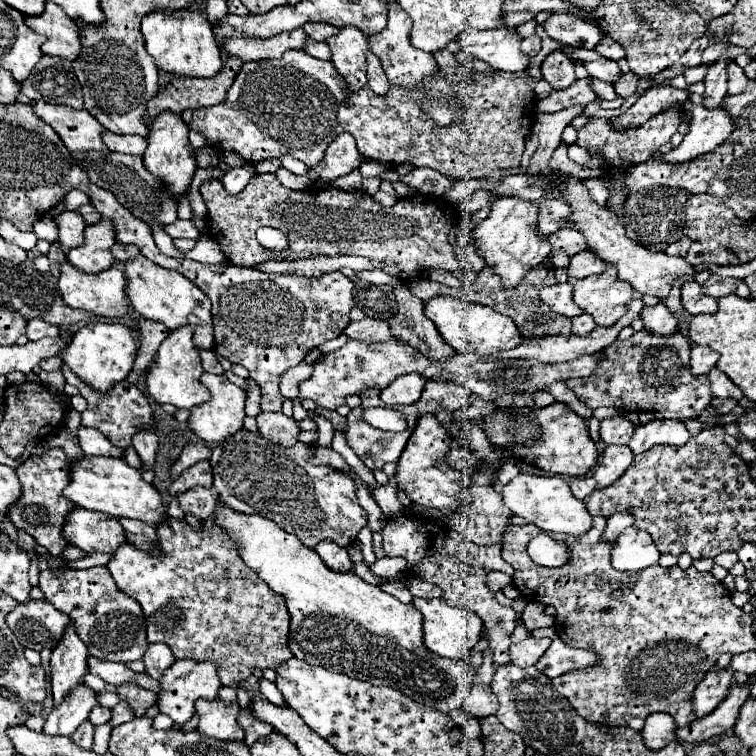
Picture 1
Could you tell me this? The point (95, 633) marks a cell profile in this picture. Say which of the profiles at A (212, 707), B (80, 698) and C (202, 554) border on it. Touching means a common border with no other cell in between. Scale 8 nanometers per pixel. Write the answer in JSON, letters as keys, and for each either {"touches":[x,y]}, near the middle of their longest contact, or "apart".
{"A":"apart","B":"apart","C":{"touches":[133,598]}}

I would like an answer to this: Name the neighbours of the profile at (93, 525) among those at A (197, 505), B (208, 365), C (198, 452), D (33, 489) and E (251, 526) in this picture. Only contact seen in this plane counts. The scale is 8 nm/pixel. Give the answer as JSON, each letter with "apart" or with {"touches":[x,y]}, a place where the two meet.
{"A":"apart","B":"apart","C":"apart","D":{"touches":[62,526]},"E":"apart"}

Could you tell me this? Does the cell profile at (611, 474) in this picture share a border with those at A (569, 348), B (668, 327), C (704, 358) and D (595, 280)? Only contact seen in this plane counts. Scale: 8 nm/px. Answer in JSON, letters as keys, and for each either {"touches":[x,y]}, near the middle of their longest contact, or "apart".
{"A":"apart","B":"apart","C":"apart","D":"apart"}

